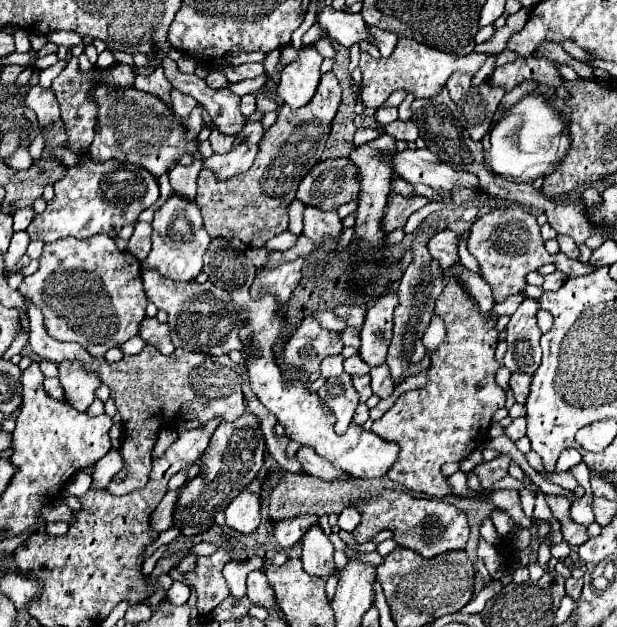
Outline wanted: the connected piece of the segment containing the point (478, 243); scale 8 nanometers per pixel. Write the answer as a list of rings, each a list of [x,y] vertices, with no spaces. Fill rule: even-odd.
[[[495,209],[491,213],[481,215],[469,233],[467,249],[473,257],[477,257],[485,281],[493,289],[493,297],[499,301],[505,301],[509,295],[521,293],[521,289],[527,285],[525,275],[529,271],[539,269],[545,263],[553,263],[557,269],[561,269],[567,277],[581,277],[595,271],[593,265],[581,263],[579,259],[569,259],[563,253],[549,255],[543,247],[543,239],[539,233],[539,225],[535,217],[525,209]]]

